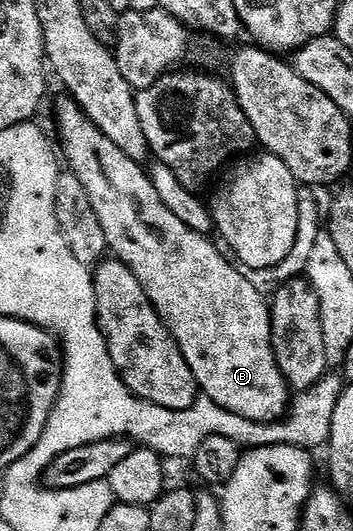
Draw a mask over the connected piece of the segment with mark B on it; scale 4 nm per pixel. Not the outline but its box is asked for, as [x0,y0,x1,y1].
[54,96,292,422]

